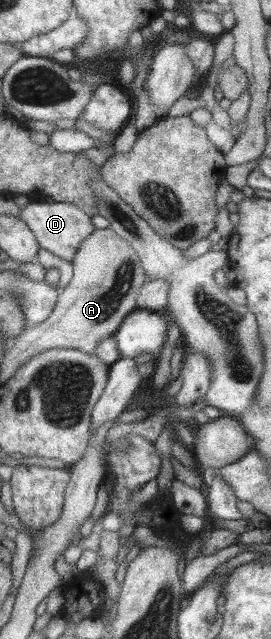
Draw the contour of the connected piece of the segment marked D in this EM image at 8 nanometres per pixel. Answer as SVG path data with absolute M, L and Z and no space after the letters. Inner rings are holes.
M30 202L21 209L20 218L28 225L42 249L50 251L64 261L71 262L81 242L95 231L90 215L87 215L80 207L70 203Z

